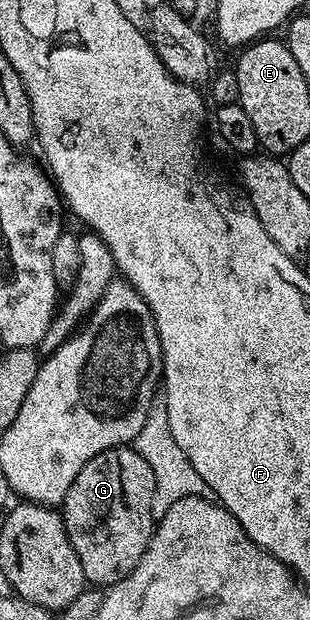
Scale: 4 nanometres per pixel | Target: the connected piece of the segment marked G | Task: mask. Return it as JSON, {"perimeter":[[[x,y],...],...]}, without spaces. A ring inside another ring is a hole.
{"perimeter":[[[132,447],[102,451],[78,471],[78,479],[74,479],[70,491],[66,491],[62,516],[66,535],[78,555],[78,563],[82,563],[89,586],[115,587],[134,571],[152,537],[155,490],[150,463]]]}

